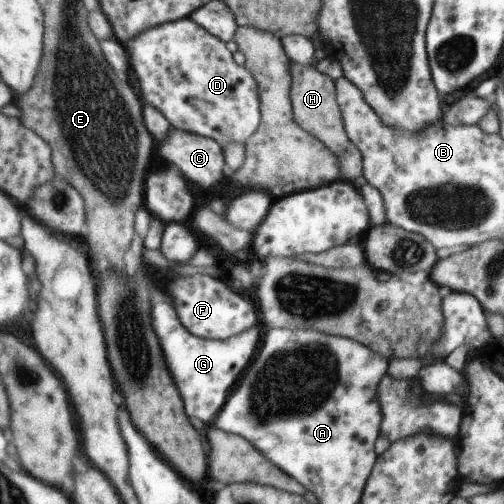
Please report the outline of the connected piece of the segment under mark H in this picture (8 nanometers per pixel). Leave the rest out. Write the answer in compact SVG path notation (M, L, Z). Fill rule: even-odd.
M290 63L291 104L294 122L306 133L320 140L335 156L341 180L352 182L362 175L362 157L358 148L349 139L342 123L342 116L336 101L336 84L330 75L319 72L311 65Z

